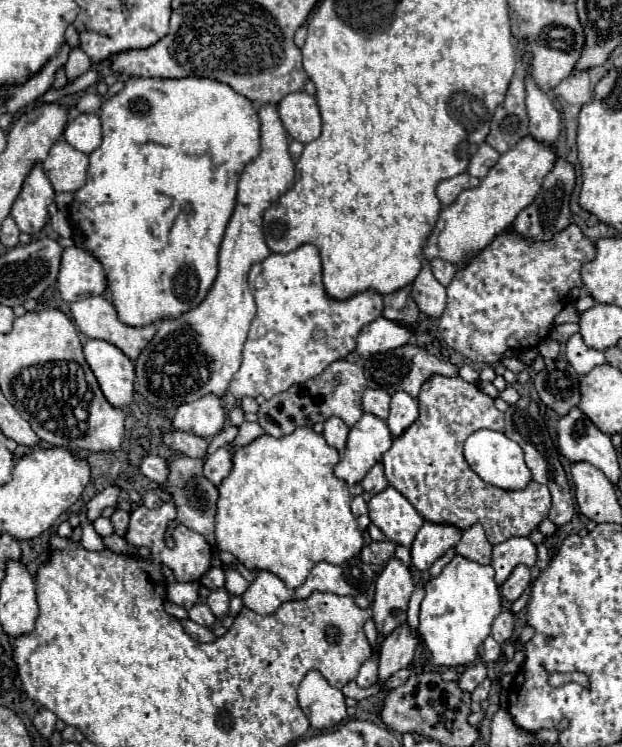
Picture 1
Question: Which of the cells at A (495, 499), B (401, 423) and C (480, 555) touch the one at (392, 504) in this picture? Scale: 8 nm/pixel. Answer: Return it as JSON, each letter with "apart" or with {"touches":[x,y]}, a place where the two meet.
{"A":{"touches":[408,500]},"B":"apart","C":"apart"}

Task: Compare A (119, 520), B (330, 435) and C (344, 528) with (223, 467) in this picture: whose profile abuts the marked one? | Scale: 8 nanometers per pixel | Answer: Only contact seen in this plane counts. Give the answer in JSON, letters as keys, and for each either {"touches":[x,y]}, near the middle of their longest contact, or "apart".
{"A":"apart","B":"apart","C":{"touches":[231,469]}}

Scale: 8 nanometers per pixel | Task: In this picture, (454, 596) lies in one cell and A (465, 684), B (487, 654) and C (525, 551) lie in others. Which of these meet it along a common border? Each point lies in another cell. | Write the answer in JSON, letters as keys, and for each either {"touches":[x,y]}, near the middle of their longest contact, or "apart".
{"A":{"touches":[469,665]},"B":{"touches":[481,645]},"C":{"touches":[494,575]}}

